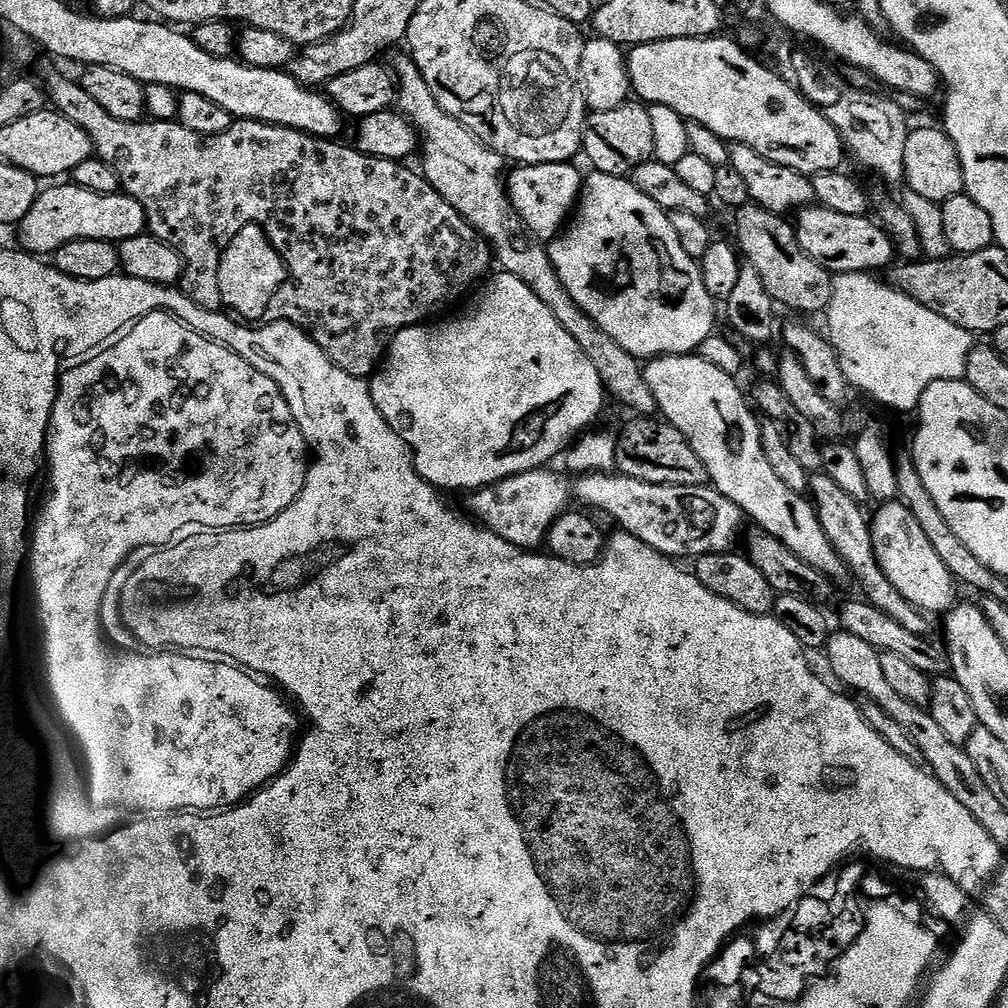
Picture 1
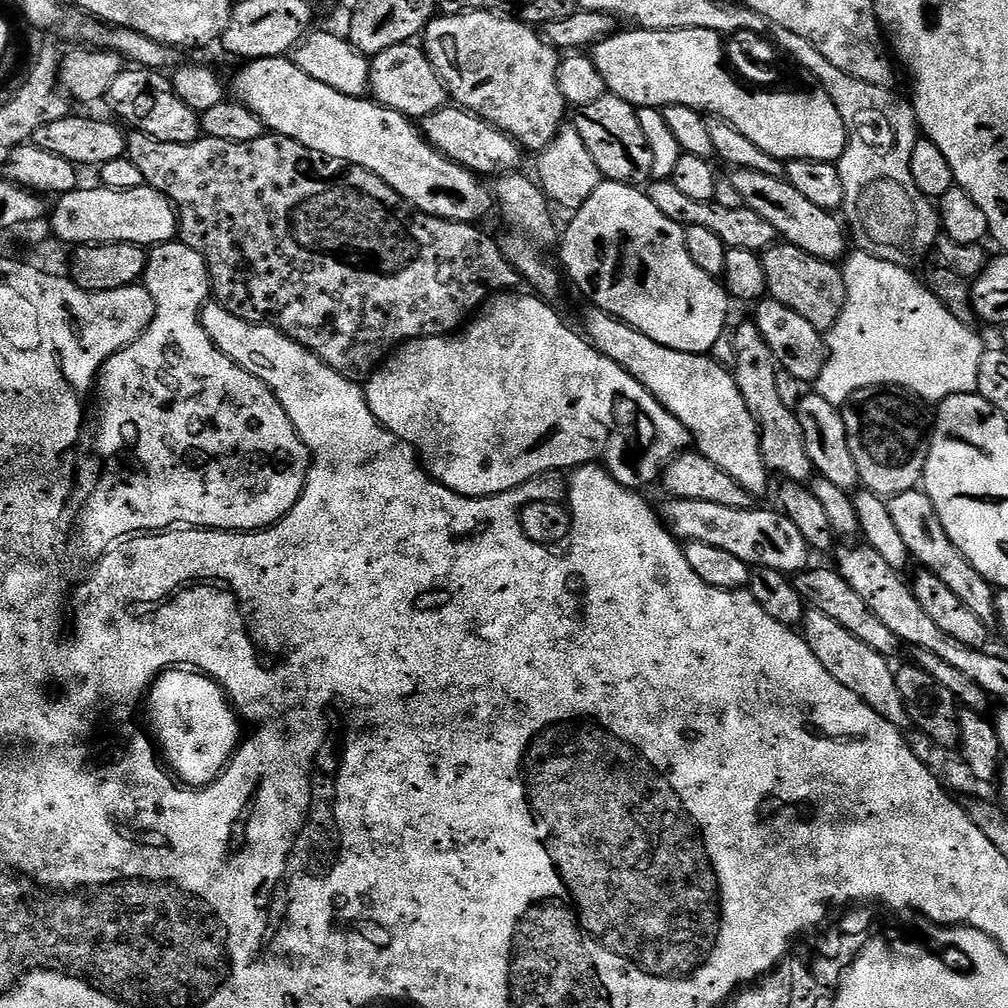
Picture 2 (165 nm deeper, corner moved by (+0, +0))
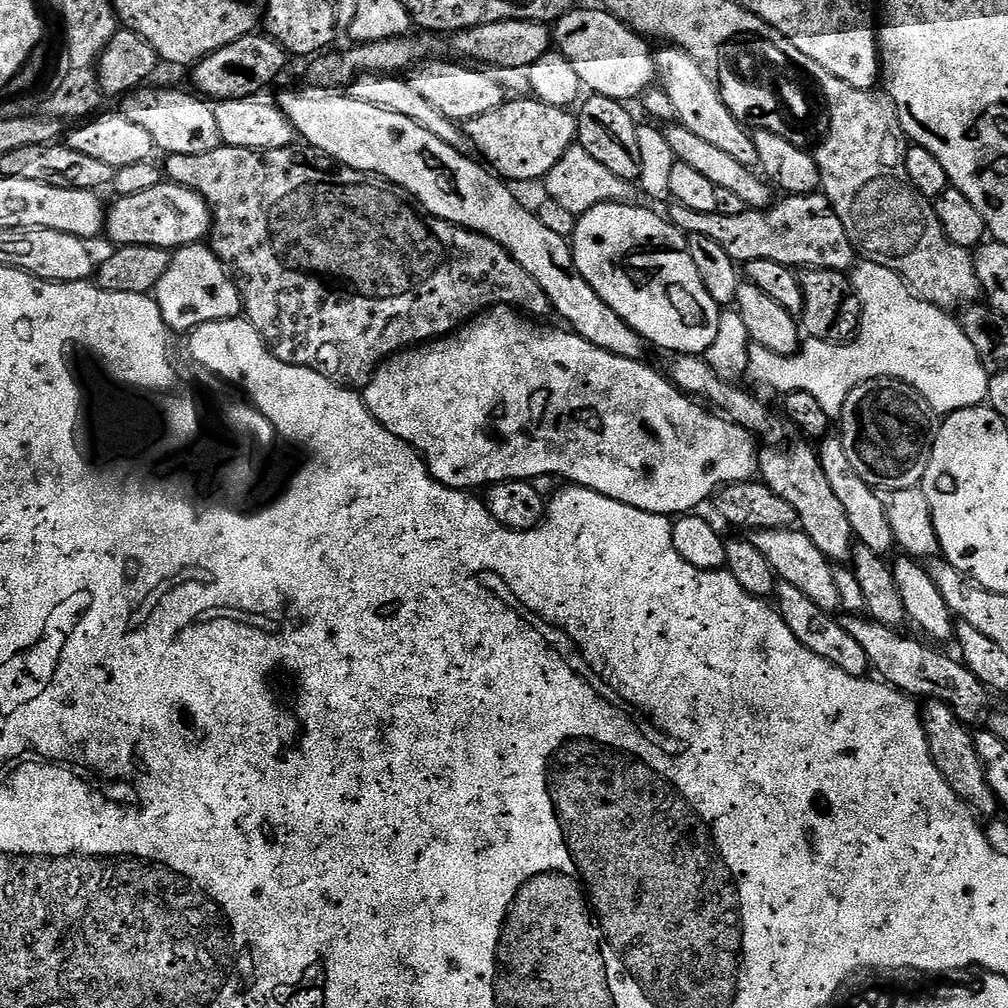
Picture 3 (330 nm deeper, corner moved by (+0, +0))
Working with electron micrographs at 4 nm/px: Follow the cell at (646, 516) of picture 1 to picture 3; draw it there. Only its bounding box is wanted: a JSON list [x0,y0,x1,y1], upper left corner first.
[750,528,840,613]

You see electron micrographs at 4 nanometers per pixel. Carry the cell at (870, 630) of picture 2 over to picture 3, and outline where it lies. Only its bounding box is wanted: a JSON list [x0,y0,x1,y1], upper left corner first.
[839,614,990,726]

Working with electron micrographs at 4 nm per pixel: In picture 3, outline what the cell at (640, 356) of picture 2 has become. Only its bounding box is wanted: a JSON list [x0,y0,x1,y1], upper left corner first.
[278,89,644,360]

